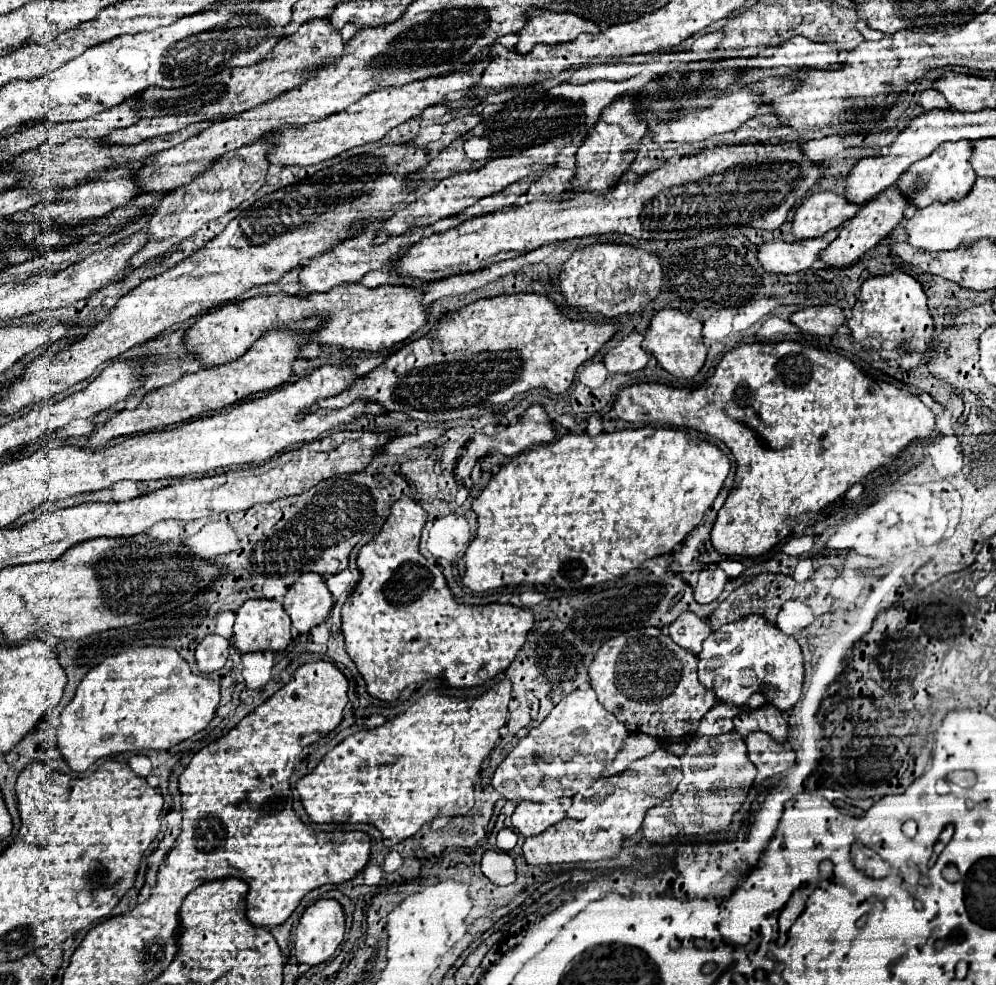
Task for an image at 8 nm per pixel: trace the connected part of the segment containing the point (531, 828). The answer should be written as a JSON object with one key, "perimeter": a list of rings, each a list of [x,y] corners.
{"perimeter":[[[521,800],[511,816],[511,822],[519,834],[537,836],[563,818],[565,818],[565,806],[561,800],[549,800],[549,802]]]}

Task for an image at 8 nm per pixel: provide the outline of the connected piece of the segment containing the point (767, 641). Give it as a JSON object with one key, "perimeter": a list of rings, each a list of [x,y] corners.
{"perimeter":[[[751,614],[731,624],[725,624],[711,632],[711,636],[703,642],[703,650],[699,652],[699,680],[707,688],[711,688],[719,700],[727,704],[745,704],[753,694],[763,694],[765,700],[777,706],[781,712],[793,708],[801,696],[803,684],[803,656],[795,638],[783,634],[775,624],[767,622],[761,614]]]}

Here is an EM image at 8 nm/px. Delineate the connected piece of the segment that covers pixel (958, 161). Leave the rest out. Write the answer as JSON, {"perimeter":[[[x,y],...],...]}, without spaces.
{"perimeter":[[[959,140],[959,142],[945,142],[937,150],[933,150],[931,156],[923,158],[921,162],[913,162],[905,174],[897,180],[897,188],[907,198],[909,204],[915,204],[917,210],[929,206],[929,202],[949,202],[949,200],[961,200],[975,182],[975,172],[969,164],[969,158],[973,154],[973,142]]]}

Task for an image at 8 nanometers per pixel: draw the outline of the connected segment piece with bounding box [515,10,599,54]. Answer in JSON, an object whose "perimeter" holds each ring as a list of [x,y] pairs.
{"perimeter":[[[527,10],[527,24],[519,32],[515,50],[527,54],[535,44],[565,44],[575,40],[579,34],[597,34],[599,28],[591,20],[575,14],[557,14],[549,10]]]}

